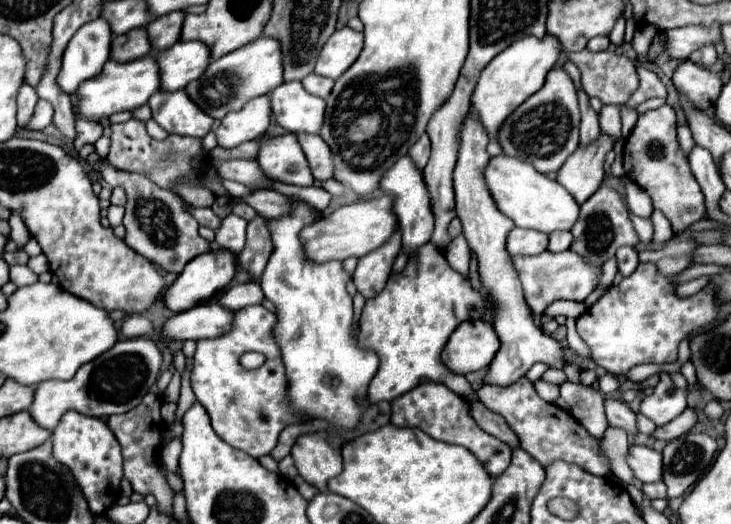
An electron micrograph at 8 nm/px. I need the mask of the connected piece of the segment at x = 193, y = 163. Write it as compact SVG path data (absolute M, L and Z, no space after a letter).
M132 118L124 124L112 124L110 128L112 128L112 136L110 136L112 146L110 146L108 162L112 168L128 170L128 172L146 172L160 188L166 188L166 190L172 190L178 182L188 182L188 184L202 186L202 188L210 190L214 196L228 196L228 190L222 186L220 174L218 174L214 162L234 160L234 158L256 160L262 144L270 138L270 136L262 136L262 138L244 142L236 148L230 148L230 150L222 148L222 146L216 146L214 150L204 150L202 138L170 134L166 140L154 140L148 136L146 124L136 118Z

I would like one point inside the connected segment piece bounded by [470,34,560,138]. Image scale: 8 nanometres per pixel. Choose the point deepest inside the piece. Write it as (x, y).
(514, 75)

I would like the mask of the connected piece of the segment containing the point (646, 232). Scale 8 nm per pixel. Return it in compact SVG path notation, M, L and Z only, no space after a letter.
M630 214L630 220L632 220L632 224L634 224L634 228L636 228L638 236L640 236L640 240L642 242L650 242L652 240L652 232L654 232L652 222L650 220L644 220L644 218L638 218L634 214Z

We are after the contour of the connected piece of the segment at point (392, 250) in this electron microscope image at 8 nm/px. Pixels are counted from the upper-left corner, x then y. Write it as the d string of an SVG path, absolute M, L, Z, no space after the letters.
M396 228L392 232L392 236L380 248L372 250L370 254L366 254L364 258L358 260L358 266L352 274L352 280L364 298L376 296L384 288L384 284L390 276L394 258L396 258L400 248L402 248L400 228Z

